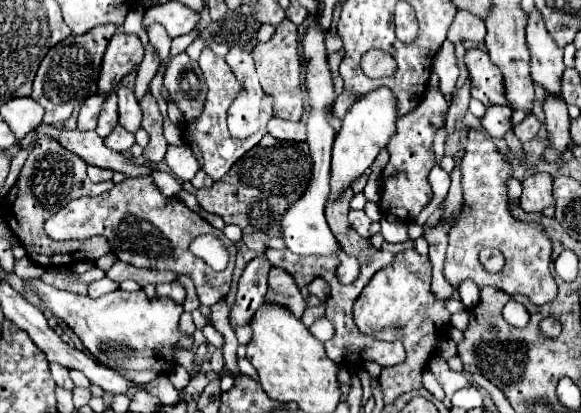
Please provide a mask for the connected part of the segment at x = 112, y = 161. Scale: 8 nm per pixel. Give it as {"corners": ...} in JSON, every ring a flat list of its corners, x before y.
{"corners":[[42,124,36,132,30,132,24,140,20,140,20,146,28,146,32,140,40,136,52,136,56,138,64,148,86,160,86,164,98,166,98,168,108,168,112,172,122,172,128,178,138,178,138,176,150,176,154,172,152,166,146,164,136,164,134,160,126,158,124,154,118,154,104,146,104,140,92,130,92,132,80,132,80,130,62,130,54,126]]}

